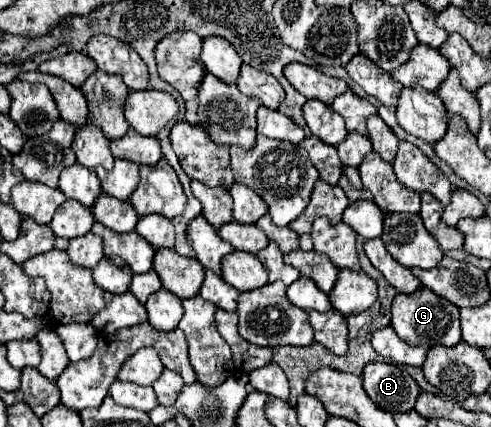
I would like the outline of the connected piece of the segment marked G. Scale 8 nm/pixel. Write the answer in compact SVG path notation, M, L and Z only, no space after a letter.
M420 286L412 294L396 294L392 302L392 328L412 346L456 346L460 338L460 312L448 300Z

